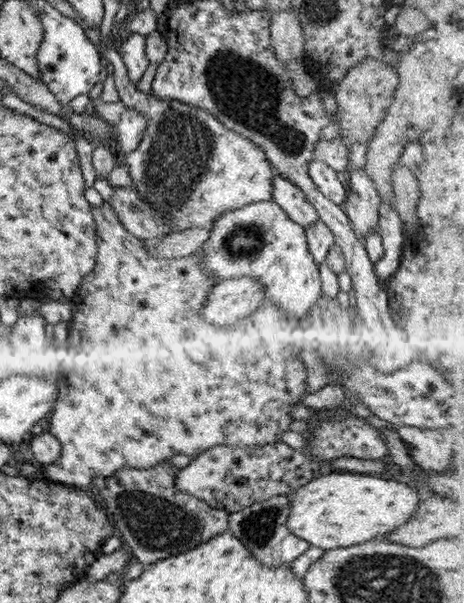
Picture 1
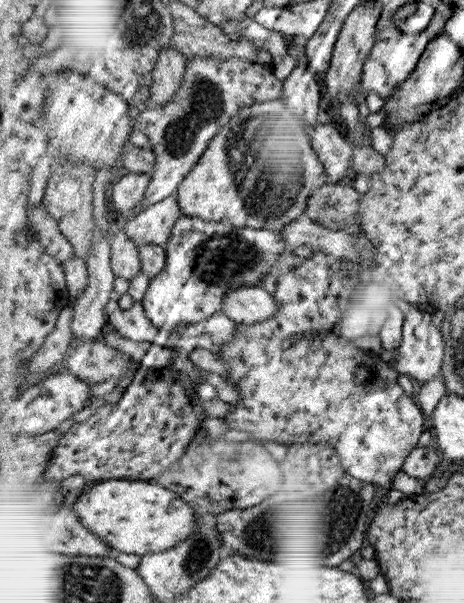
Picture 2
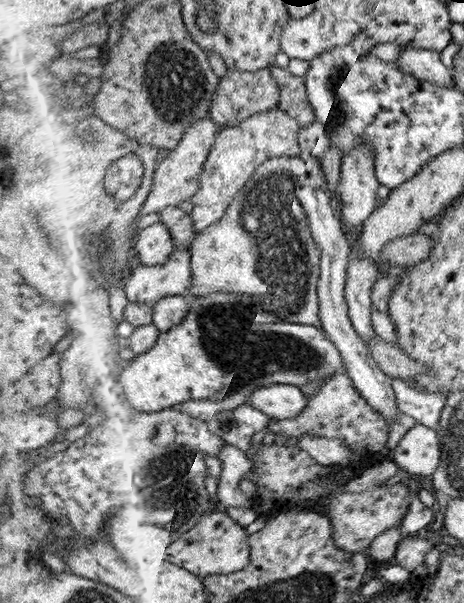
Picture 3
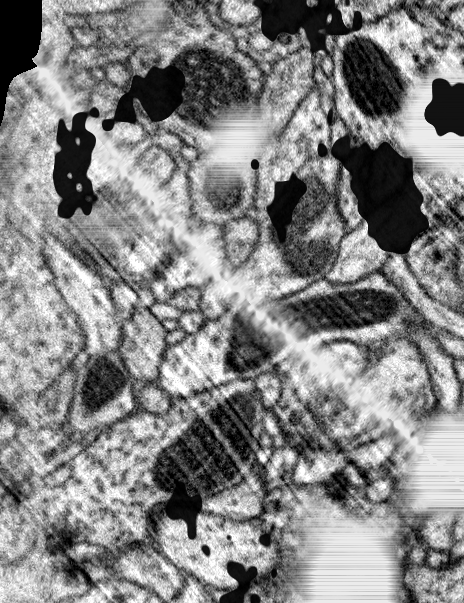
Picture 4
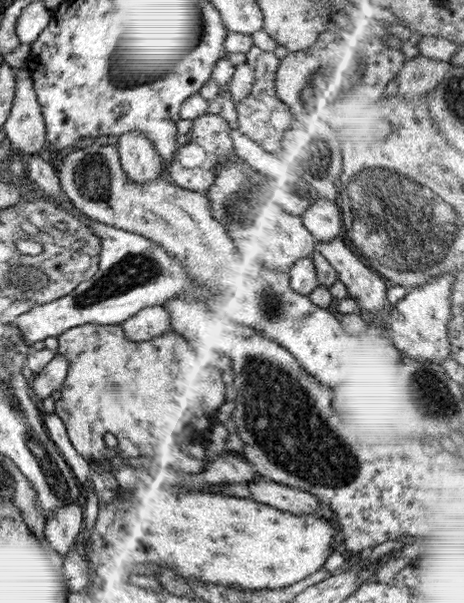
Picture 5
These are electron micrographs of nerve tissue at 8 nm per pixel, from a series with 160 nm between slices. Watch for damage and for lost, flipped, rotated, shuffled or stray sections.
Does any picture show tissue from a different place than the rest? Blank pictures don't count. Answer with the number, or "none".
none

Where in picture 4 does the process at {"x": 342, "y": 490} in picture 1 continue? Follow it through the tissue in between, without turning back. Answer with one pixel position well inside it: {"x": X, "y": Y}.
{"x": 222, "y": 553}

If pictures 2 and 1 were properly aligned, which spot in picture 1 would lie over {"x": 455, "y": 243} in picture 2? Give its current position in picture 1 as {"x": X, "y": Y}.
{"x": 0, "y": 233}

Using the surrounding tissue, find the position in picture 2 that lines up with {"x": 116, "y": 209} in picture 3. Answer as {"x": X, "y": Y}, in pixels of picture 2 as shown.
{"x": 104, "y": 169}

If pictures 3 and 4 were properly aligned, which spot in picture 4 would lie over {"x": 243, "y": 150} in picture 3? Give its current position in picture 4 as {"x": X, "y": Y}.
{"x": 281, "y": 139}

